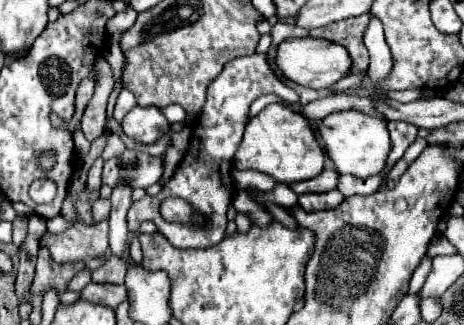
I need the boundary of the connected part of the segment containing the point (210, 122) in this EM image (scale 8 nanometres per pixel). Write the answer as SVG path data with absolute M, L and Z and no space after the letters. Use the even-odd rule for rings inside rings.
M252 54L234 58L226 64L218 80L210 84L206 104L194 124L194 138L190 148L186 150L182 164L176 168L174 176L166 182L160 194L156 196L144 196L142 200L134 202L128 210L128 230L136 232L140 222L152 220L158 230L176 246L176 248L210 248L218 244L226 234L226 210L234 196L234 184L230 178L232 168L232 156L238 150L238 144L244 134L244 126L248 122L248 108L250 104L264 94L276 94L286 102L298 102L298 94L282 84L274 72L270 70L264 54ZM164 198L182 198L186 200L194 210L200 212L202 218L206 218L200 224L180 224L180 222L166 222L162 220L158 208Z

